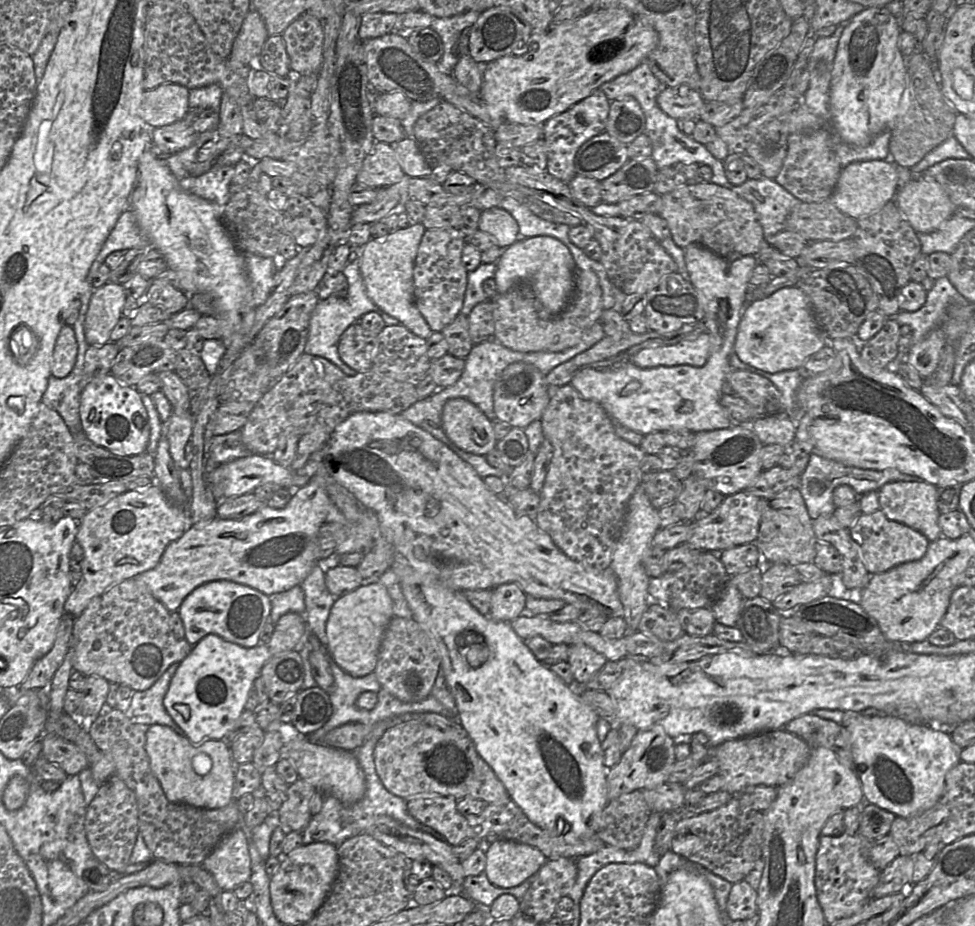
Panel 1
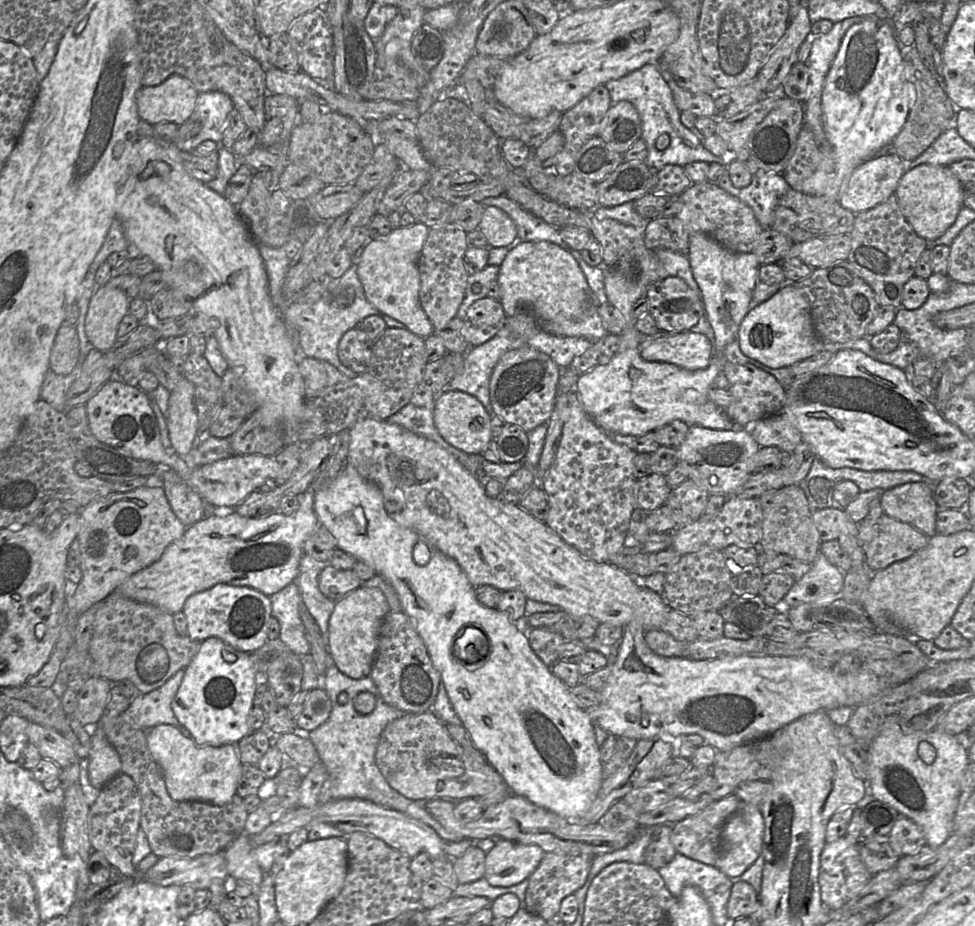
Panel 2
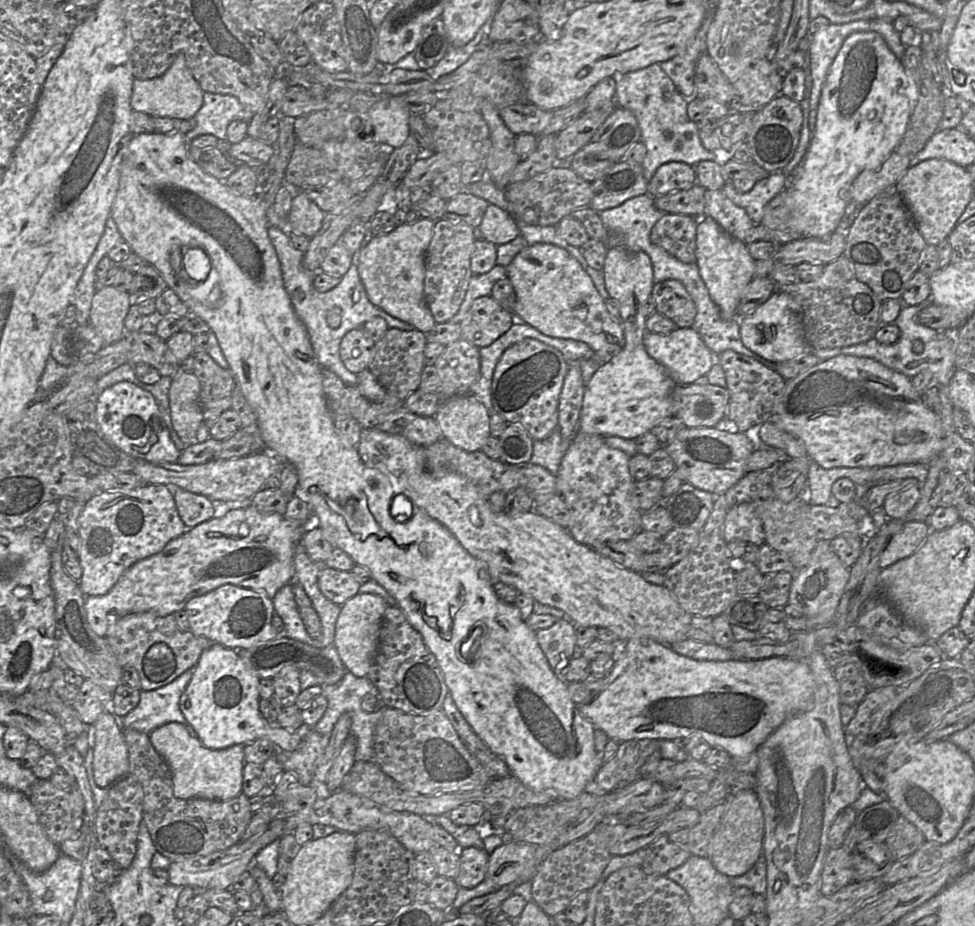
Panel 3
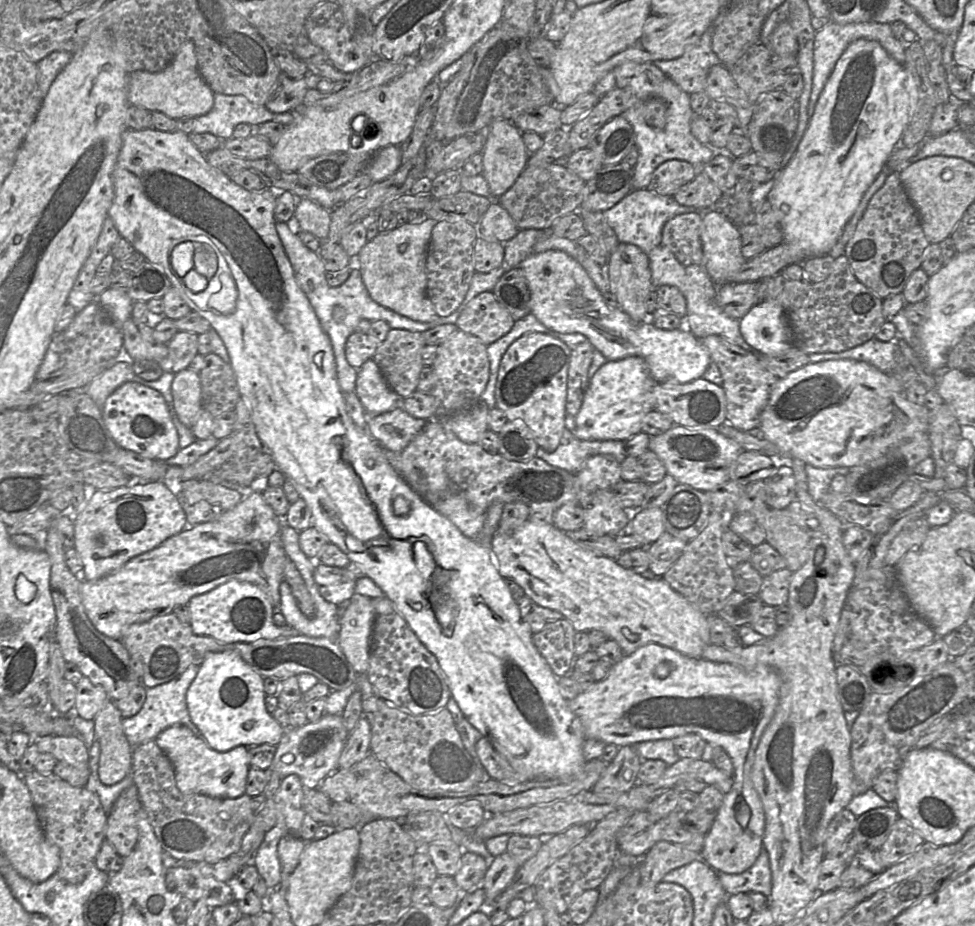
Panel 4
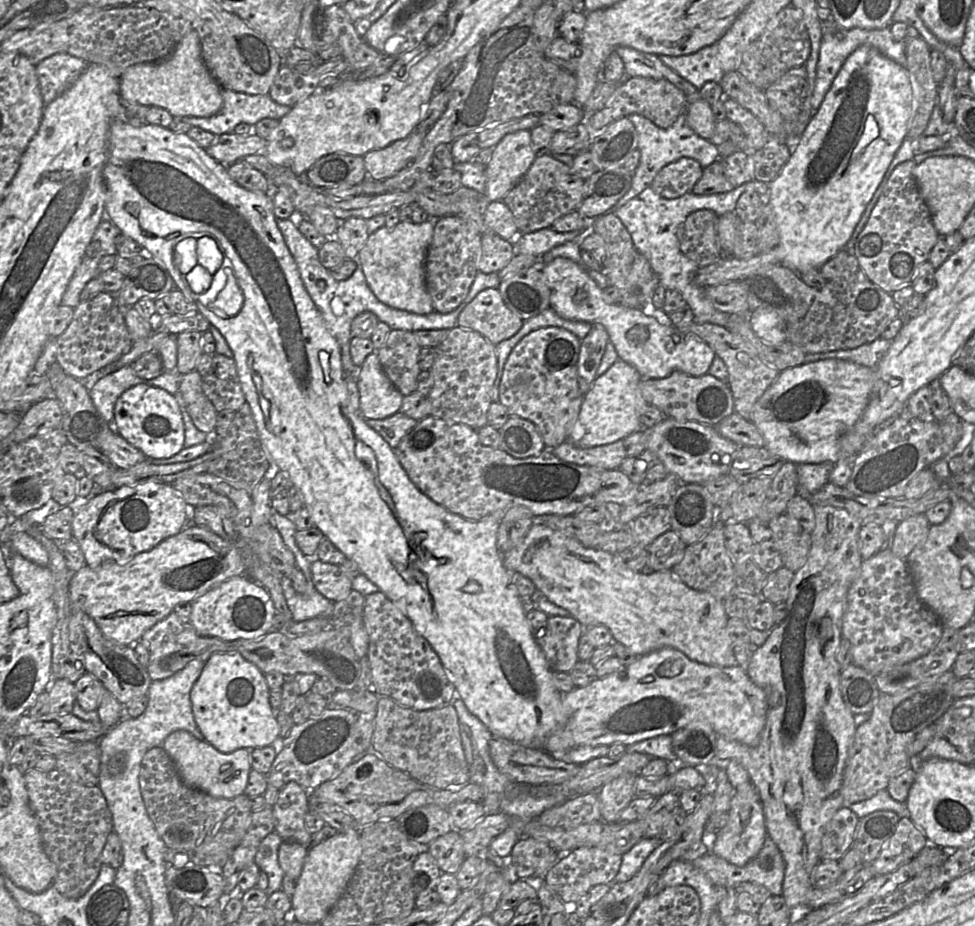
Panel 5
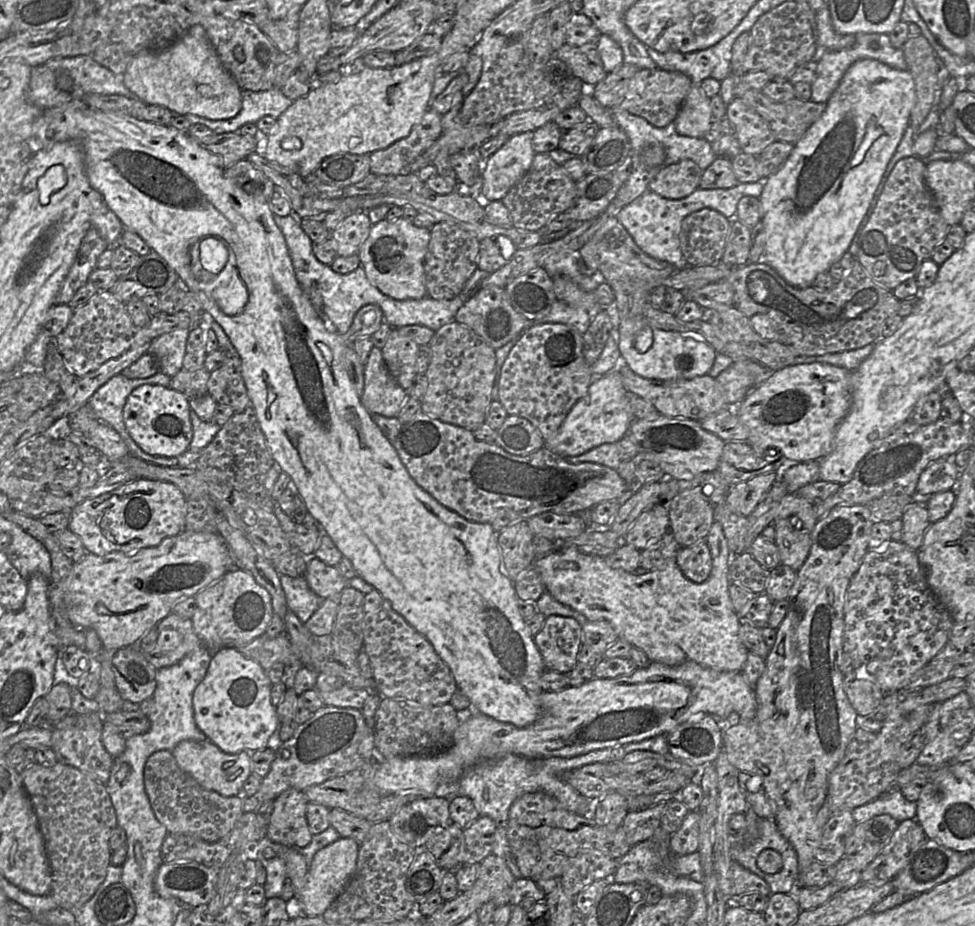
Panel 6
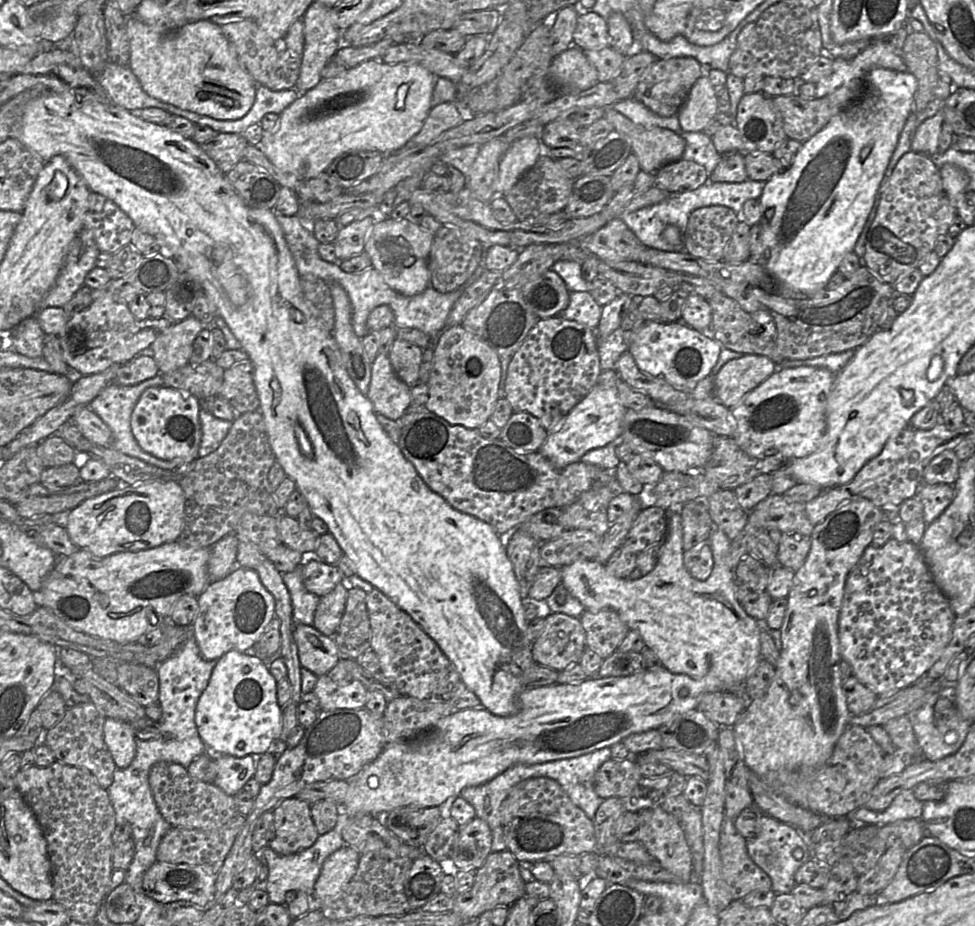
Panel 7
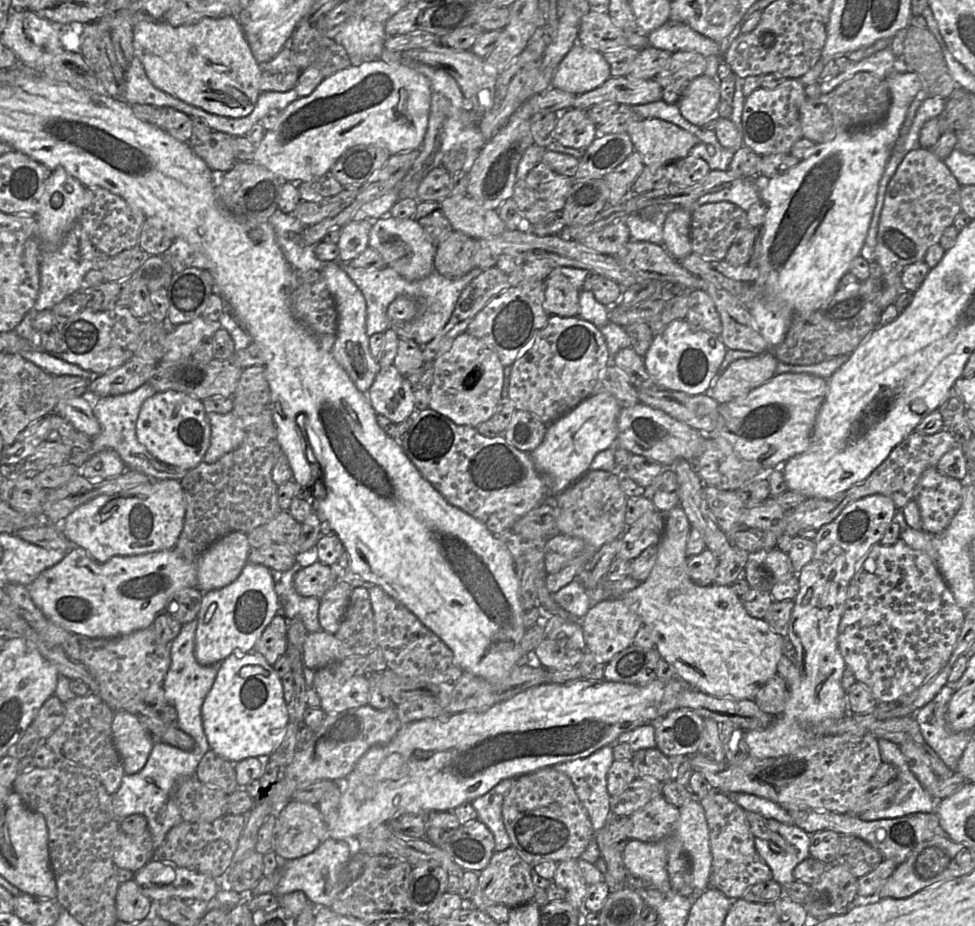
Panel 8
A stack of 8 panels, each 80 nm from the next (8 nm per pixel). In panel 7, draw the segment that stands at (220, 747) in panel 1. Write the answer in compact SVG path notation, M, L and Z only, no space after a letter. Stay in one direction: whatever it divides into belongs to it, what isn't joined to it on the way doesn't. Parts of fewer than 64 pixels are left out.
M209 748L205 754L216 760L218 770L213 784L230 796L235 796L242 790L244 784L254 777L256 763L248 755L236 758L213 753Z

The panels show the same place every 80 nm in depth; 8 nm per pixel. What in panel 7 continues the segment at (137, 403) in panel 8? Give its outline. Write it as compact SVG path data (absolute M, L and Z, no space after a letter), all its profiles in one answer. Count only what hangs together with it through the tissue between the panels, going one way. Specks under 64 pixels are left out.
M159 373L153 378L147 379L139 384L132 386L122 386L114 382L109 383L102 391L91 401L89 408L98 415L111 429L114 441L111 447L128 456L138 458L148 464L171 471L176 475L183 476L194 467L195 460L183 460L175 458L172 460L163 460L145 452L138 444L131 431L131 415L133 409L144 390L149 387L164 386L163 374Z

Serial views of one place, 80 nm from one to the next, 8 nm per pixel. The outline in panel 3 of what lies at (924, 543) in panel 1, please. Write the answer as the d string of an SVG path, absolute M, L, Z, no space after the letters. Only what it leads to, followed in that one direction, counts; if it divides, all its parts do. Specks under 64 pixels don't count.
M927 521L908 522L888 542L880 555L879 568L884 569L912 555L929 534Z

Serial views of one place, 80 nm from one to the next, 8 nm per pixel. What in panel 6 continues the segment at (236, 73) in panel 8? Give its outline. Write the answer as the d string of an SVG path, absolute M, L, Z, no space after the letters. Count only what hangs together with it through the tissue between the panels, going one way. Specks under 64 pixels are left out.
M191 26L178 40L157 51L141 51L125 69L125 86L146 105L160 105L174 115L193 114L210 120L235 117L242 107L242 89L225 69L203 26Z

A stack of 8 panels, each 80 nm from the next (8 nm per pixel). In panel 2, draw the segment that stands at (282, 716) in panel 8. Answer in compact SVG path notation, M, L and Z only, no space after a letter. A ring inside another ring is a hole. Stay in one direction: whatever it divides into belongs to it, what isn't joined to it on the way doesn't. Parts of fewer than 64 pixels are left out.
M210 637L200 643L197 654L185 668L171 707L198 747L237 744L249 734L248 718L254 707L256 685L262 682L266 682L265 673L256 671L256 659L251 653ZM294 733L273 735L276 747L290 759L282 768L294 767L302 777L319 762L316 748L309 739L301 738Z

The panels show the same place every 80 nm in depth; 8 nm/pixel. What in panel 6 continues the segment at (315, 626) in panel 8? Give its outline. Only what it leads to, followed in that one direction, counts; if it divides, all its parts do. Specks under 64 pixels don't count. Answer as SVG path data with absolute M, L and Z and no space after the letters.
M280 575L280 583L289 610L304 624L315 613L324 599L318 597L309 588L303 575L294 578Z

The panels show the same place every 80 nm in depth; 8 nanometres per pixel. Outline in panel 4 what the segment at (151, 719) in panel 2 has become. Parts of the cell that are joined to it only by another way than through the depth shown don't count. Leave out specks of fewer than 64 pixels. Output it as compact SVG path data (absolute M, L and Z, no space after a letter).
M191 665L177 678L170 682L146 688L146 699L141 710L134 716L123 718L122 728L132 748L153 741L165 729L174 725L186 726L193 735L200 740L205 740L197 727L190 719L186 693L199 671L199 666Z

